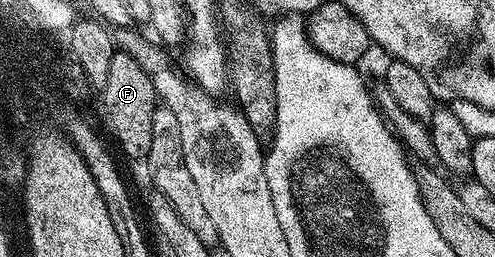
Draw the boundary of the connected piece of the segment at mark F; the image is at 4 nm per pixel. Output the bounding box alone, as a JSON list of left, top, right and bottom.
[97,52,160,159]

